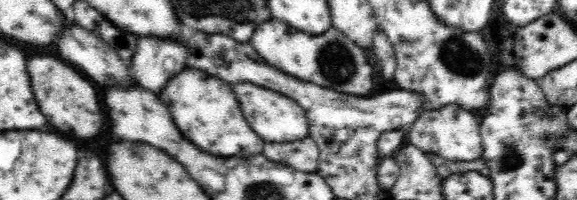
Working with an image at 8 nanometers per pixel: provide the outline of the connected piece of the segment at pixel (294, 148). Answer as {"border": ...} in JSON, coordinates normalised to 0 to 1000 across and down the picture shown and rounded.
{"border":[[[537,680],[508,710],[463,710],[456,770],[525,865],[548,865],[551,850],[553,745]]]}

